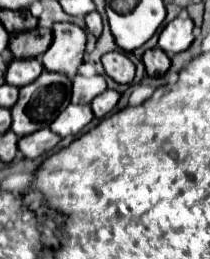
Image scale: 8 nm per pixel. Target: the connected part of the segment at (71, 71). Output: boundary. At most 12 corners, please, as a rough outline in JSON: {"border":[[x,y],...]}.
{"border":[[55,23],[41,55],[47,71],[73,77],[83,63],[87,35]]}

